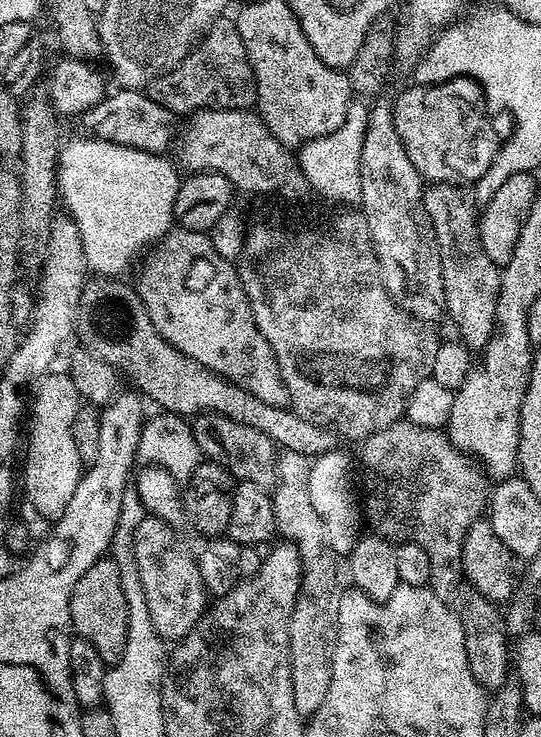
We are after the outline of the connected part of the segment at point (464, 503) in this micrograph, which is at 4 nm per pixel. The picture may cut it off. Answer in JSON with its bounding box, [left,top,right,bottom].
[358,418,510,694]

